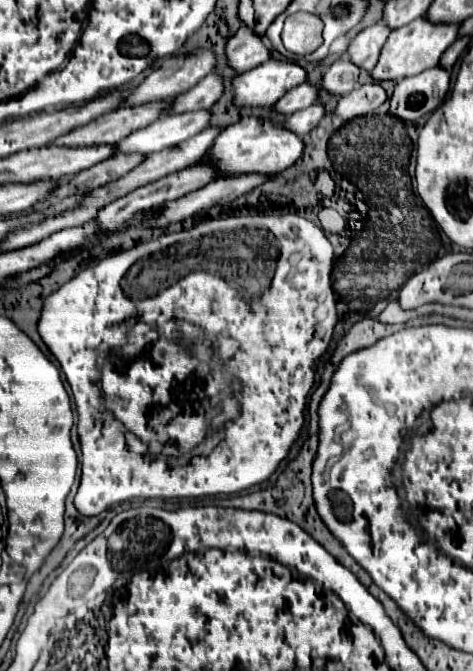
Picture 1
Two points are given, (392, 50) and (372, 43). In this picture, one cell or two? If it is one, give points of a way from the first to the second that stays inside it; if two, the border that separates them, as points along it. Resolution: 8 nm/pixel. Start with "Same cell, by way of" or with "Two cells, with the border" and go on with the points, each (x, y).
Two cells, with the border (370, 73), (376, 67), (382, 46), (386, 43), (391, 31)

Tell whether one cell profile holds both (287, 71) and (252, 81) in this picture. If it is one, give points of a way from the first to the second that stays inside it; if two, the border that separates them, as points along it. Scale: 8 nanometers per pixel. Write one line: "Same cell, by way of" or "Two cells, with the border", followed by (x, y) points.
Same cell, by way of (267, 71)

